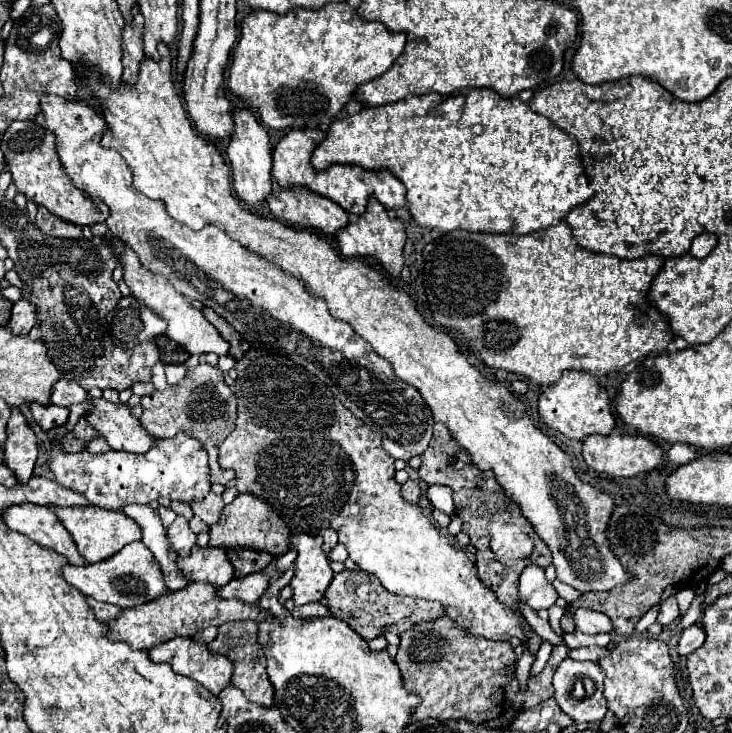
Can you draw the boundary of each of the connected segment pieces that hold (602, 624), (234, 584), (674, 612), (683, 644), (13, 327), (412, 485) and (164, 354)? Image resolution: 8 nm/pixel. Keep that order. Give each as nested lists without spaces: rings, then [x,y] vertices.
[[[579,608],[575,612],[575,624],[577,624],[577,630],[581,630],[583,634],[599,634],[599,632],[615,634],[611,618],[605,614],[599,614],[595,610]]]
[[[249,574],[243,578],[233,578],[223,588],[217,588],[219,598],[237,598],[247,604],[253,604],[259,600],[259,596],[267,590],[267,576],[265,574]]]
[[[669,596],[663,604],[661,604],[661,610],[659,610],[659,616],[657,616],[657,622],[667,628],[675,618],[679,616],[679,610],[677,610],[677,600],[675,596]]]
[[[689,626],[687,630],[683,630],[681,638],[679,638],[679,646],[677,652],[679,656],[689,656],[693,650],[697,650],[701,644],[705,642],[705,632],[699,626]]]
[[[19,300],[13,304],[11,310],[11,320],[9,320],[9,330],[15,336],[25,336],[29,330],[35,326],[35,306],[27,300]]]
[[[407,480],[407,482],[403,484],[403,488],[401,488],[401,496],[403,496],[405,502],[417,504],[419,498],[421,498],[421,488],[419,488],[419,484],[417,484],[415,480]]]
[[[157,336],[155,344],[159,348],[163,364],[183,364],[191,356],[187,350],[183,350],[179,344],[169,340],[167,336]]]

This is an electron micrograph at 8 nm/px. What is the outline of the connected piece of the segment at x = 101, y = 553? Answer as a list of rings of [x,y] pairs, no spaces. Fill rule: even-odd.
[[[47,504],[47,508],[57,514],[57,518],[61,520],[61,524],[73,536],[79,554],[85,560],[89,560],[89,562],[99,562],[99,560],[103,560],[103,558],[113,556],[115,552],[119,552],[125,544],[141,540],[139,526],[135,524],[135,520],[131,520],[123,512],[111,512],[111,510],[105,510],[105,508],[97,508],[97,506],[61,508],[61,506],[55,506],[55,504]]]

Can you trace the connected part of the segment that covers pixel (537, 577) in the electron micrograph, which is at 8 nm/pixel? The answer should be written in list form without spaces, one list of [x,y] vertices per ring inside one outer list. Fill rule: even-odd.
[[[527,566],[519,578],[519,600],[537,610],[547,610],[555,604],[557,592],[547,582],[545,572],[539,566]]]

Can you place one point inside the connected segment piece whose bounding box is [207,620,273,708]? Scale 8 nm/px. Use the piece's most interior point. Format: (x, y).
(237, 641)

